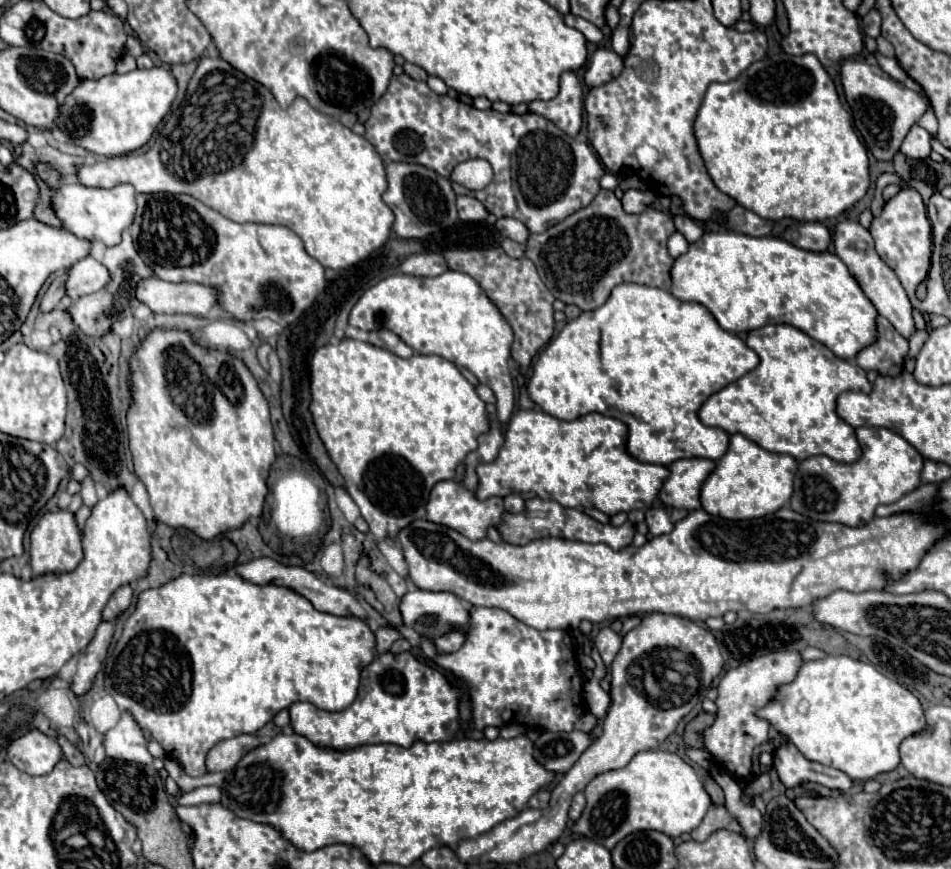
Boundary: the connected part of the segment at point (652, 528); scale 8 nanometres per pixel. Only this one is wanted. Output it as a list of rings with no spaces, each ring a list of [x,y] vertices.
[[[663,507],[647,509],[645,511],[645,523],[647,523],[651,535],[665,535],[665,533],[671,533],[671,529],[673,529],[669,513]]]

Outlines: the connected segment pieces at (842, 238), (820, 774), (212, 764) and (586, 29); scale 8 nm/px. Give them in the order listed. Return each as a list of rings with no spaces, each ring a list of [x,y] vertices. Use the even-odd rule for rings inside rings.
[[[841,221],[839,225],[836,225],[834,232],[833,245],[835,245],[835,253],[841,257],[841,261],[845,261],[845,265],[849,267],[849,271],[853,273],[853,277],[859,281],[861,289],[865,291],[865,295],[869,297],[869,301],[875,305],[875,309],[879,311],[879,315],[887,317],[891,321],[891,325],[905,339],[909,339],[915,333],[915,323],[913,323],[913,317],[911,317],[909,297],[907,297],[905,289],[901,287],[901,283],[897,281],[897,275],[881,261],[881,257],[877,257],[871,233],[867,229],[863,229],[855,221]]]
[[[793,743],[781,745],[773,753],[773,767],[785,787],[797,787],[801,783],[817,783],[839,791],[849,791],[853,787],[853,781],[843,771],[805,759]]]
[[[239,735],[239,737],[231,737],[231,739],[223,739],[219,741],[209,753],[207,753],[207,771],[209,773],[223,773],[223,771],[231,771],[245,753],[249,753],[251,749],[255,749],[259,743],[259,739],[255,735]]]
[[[569,13],[569,15],[565,15],[563,19],[565,19],[565,23],[567,23],[569,27],[573,27],[573,29],[581,31],[581,33],[585,35],[585,39],[587,39],[587,41],[591,41],[591,43],[599,43],[599,41],[603,39],[601,29],[597,29],[593,23],[589,23],[589,21],[581,19],[581,17],[575,17],[575,15],[571,15],[571,13]]]

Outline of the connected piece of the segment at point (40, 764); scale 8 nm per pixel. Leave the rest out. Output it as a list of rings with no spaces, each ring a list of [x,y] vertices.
[[[31,729],[9,745],[7,757],[23,773],[47,775],[59,763],[63,753],[53,737],[45,737],[41,731]]]

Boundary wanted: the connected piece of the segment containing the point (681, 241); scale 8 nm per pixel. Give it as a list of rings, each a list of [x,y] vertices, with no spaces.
[[[673,233],[669,237],[669,253],[673,259],[677,259],[681,253],[685,253],[687,247],[689,247],[689,243],[685,241],[685,237],[681,233]]]

